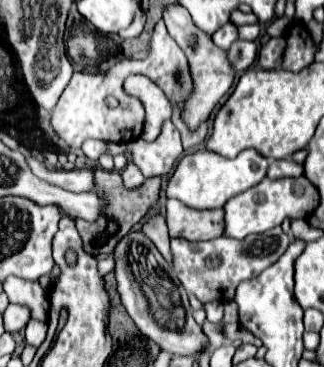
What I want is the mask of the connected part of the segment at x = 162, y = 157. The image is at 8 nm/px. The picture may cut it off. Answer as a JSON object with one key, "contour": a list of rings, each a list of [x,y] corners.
{"contour":[[[171,121],[163,123],[159,137],[151,143],[143,141],[141,137],[129,143],[105,143],[105,141],[95,141],[95,139],[87,139],[83,143],[83,153],[93,161],[97,161],[103,151],[107,151],[112,156],[129,151],[133,163],[141,169],[145,177],[165,175],[167,171],[171,171],[175,161],[183,155],[179,131],[175,129]]]}

